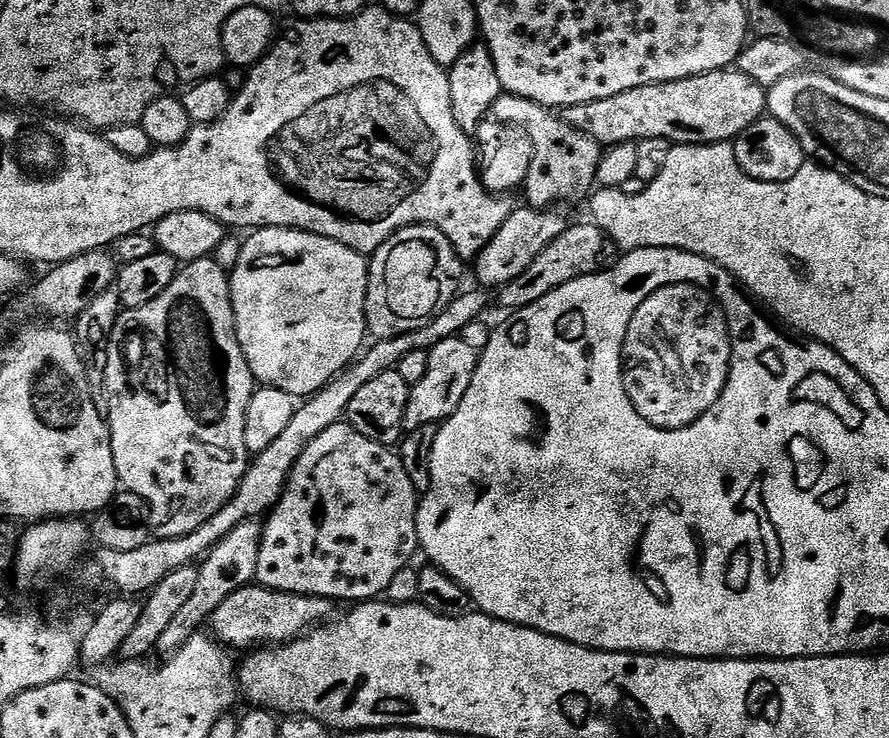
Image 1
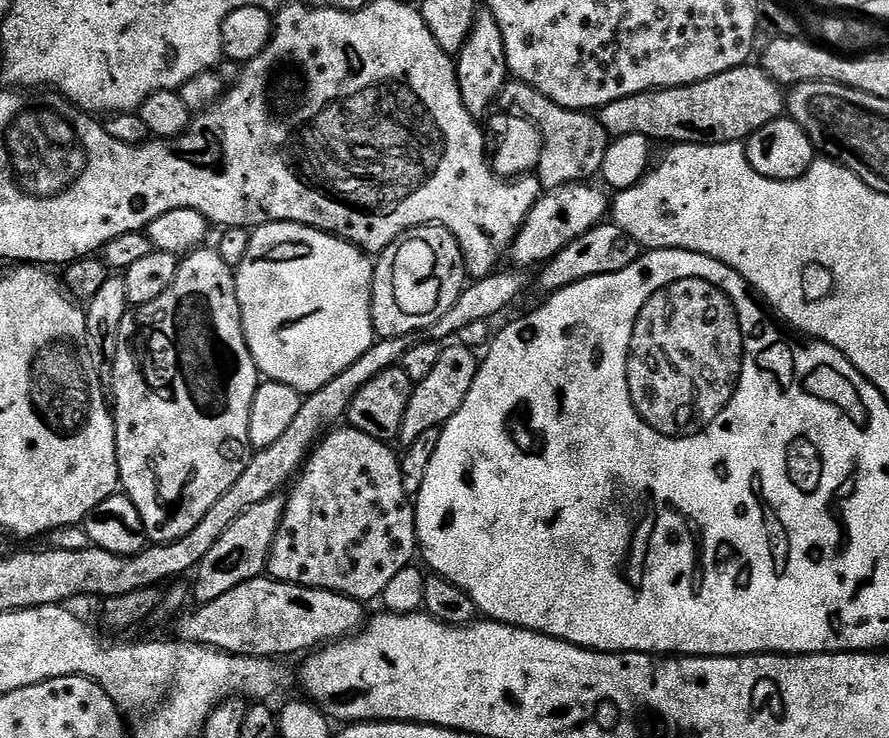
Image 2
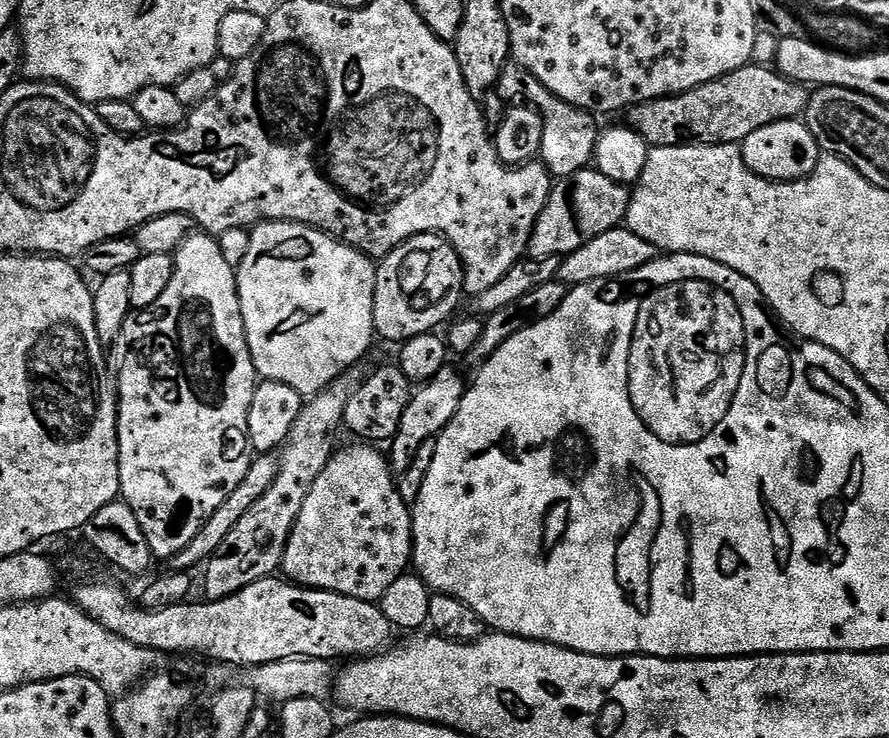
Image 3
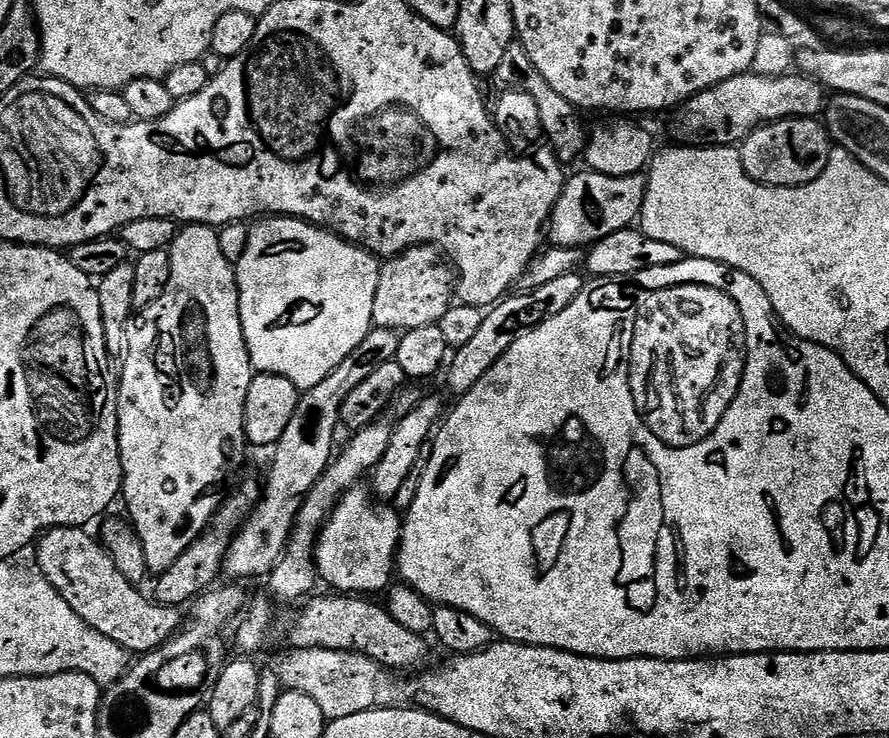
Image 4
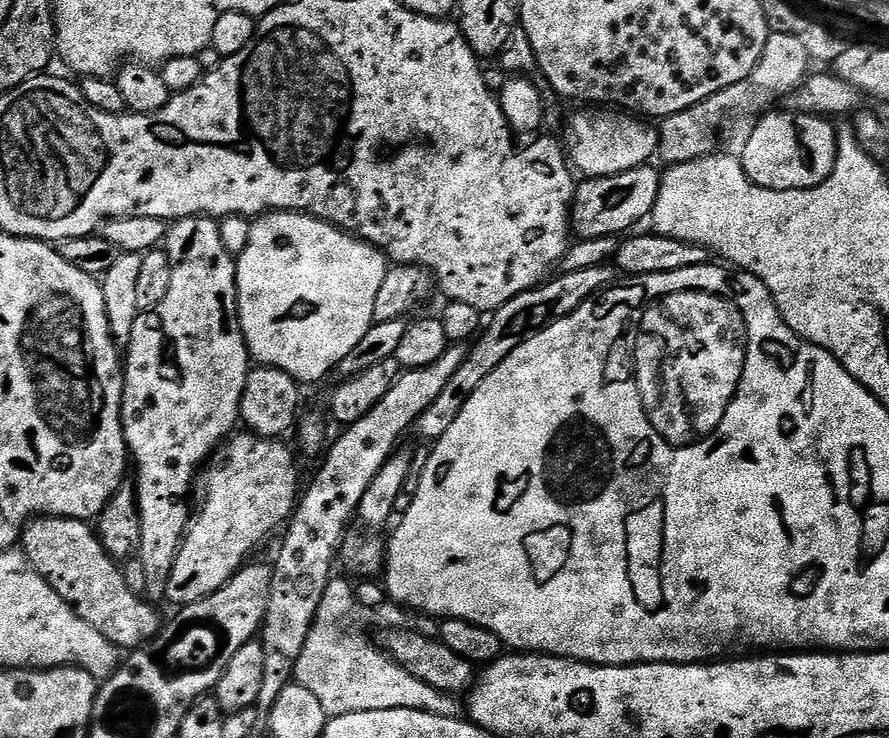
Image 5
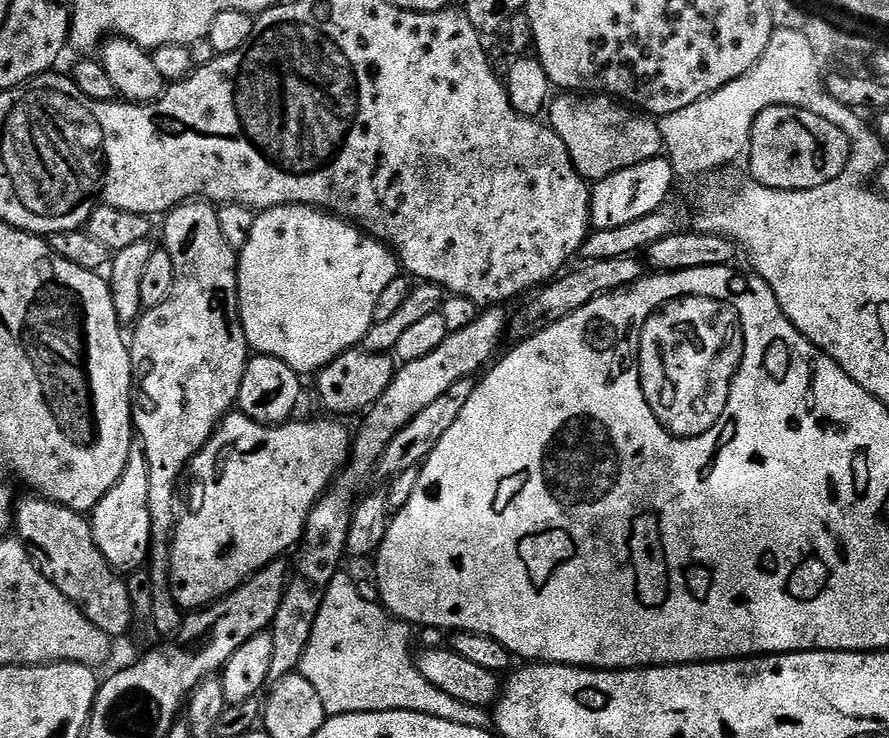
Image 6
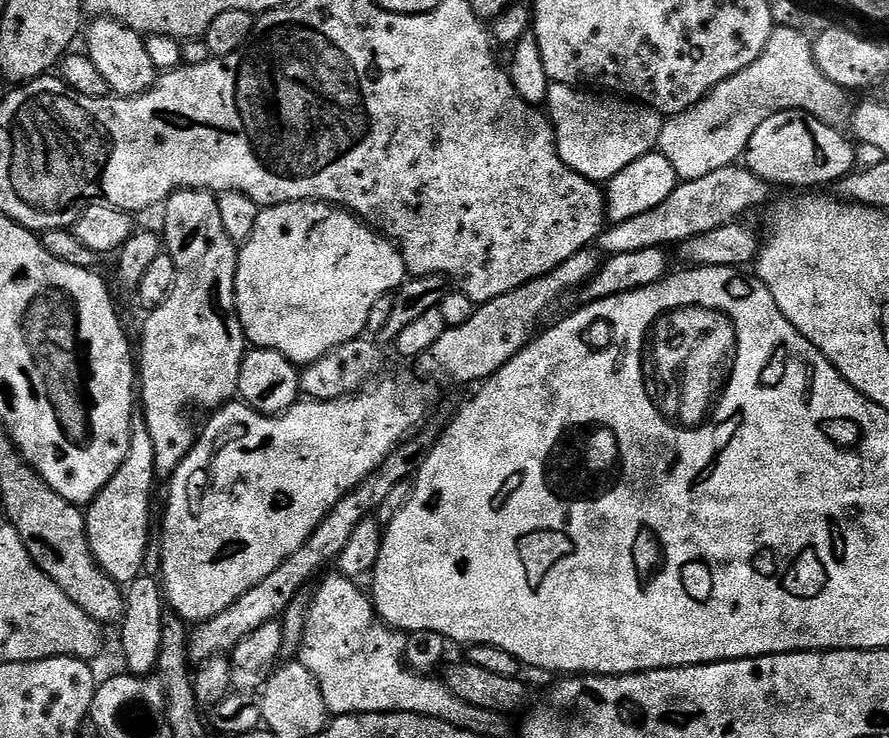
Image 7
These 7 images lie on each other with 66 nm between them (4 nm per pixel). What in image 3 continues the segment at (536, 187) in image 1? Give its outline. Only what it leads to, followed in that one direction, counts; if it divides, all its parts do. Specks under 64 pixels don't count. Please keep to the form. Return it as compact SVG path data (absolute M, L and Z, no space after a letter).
M510 62L502 70L494 89L495 95L500 95L508 102L520 102L525 96L527 103L536 109L542 118L542 146L540 147L540 160L545 168L556 178L563 178L580 172L589 167L596 152L596 143L600 137L601 125L596 125L597 117L591 112L582 110L578 106L570 106L570 102L562 102L538 78L531 76L520 64Z

